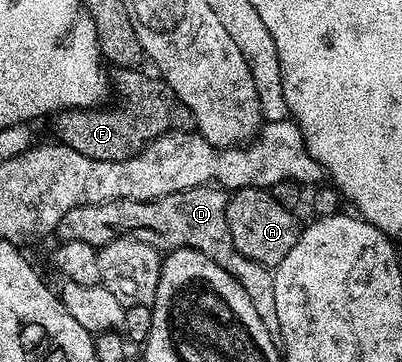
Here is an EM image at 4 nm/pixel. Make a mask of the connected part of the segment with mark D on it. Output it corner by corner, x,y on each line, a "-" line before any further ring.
203,184
200,188
190,188
177,194
162,196
156,200
110,200
104,204
86,204
77,206
61,218
60,226
67,232
67,224
75,224
75,232
83,236
83,242
89,242
97,250
122,236
131,236
137,242
152,244
160,253
166,254
178,248
192,248
203,252
217,266
221,266
249,294
249,302
257,309
269,338
282,345
281,322
277,322
277,302
273,298
274,271
258,262
241,255
235,249
229,226
226,224
226,206
228,193
218,186

